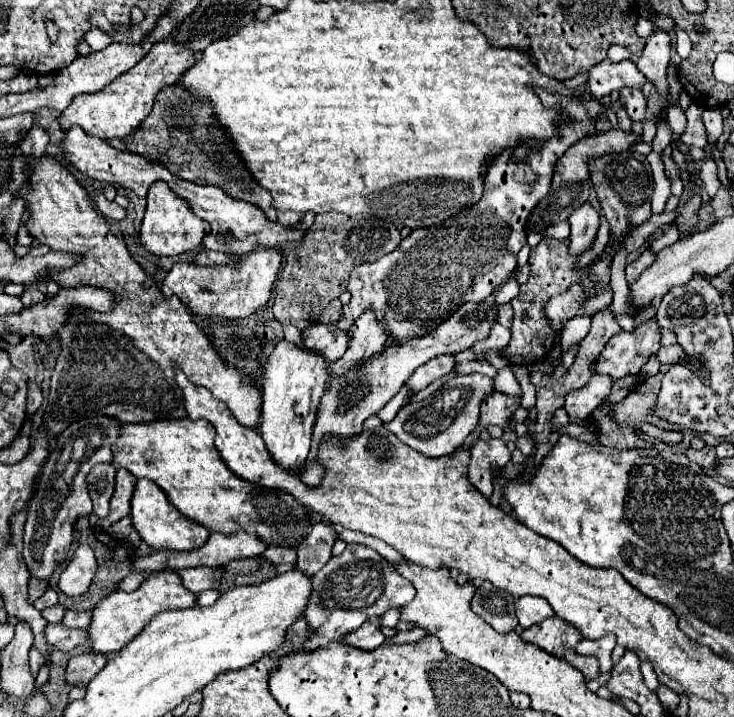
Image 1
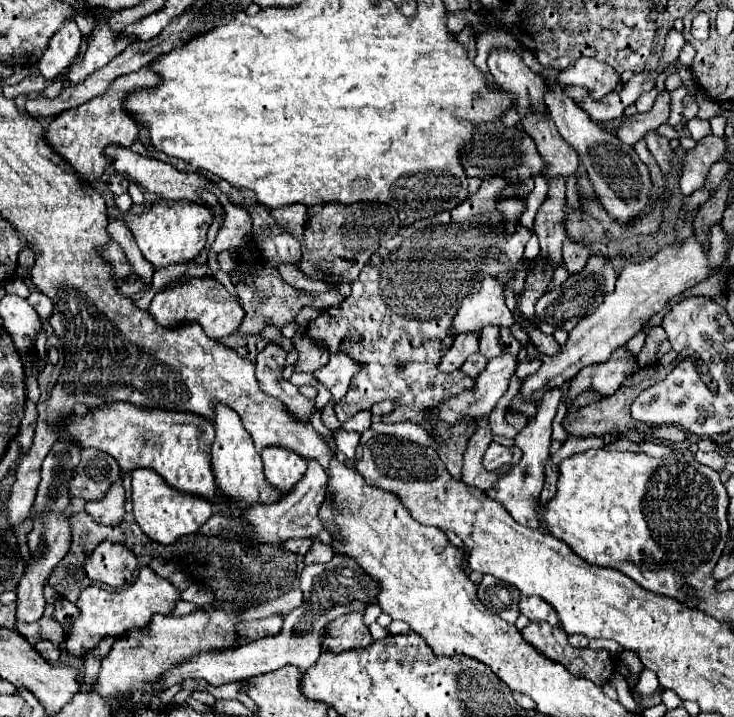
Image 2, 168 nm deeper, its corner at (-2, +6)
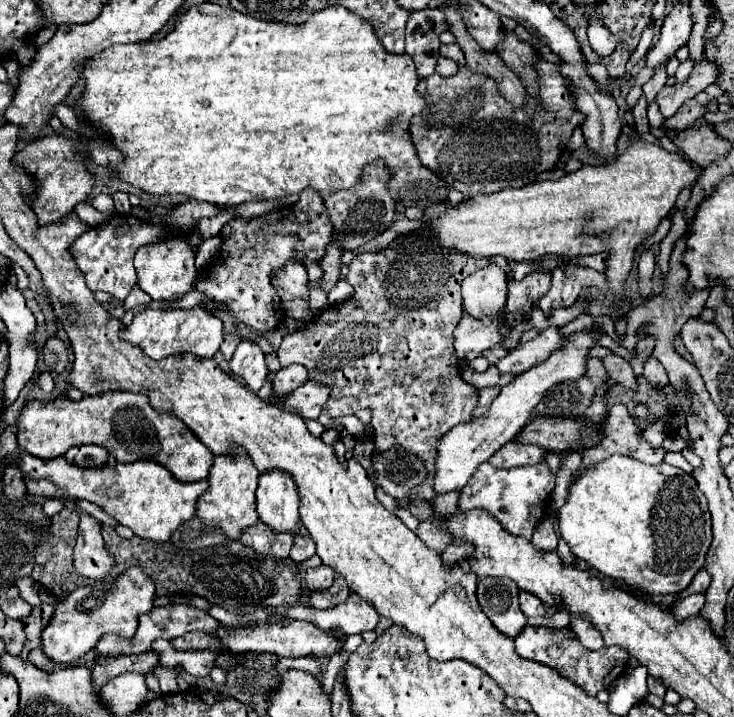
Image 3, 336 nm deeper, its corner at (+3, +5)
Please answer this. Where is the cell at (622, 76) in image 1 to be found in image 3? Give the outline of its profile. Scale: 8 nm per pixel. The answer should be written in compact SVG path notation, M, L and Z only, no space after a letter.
M541 58L537 72L541 72L541 84L537 92L539 98L529 96L523 108L507 104L497 88L497 80L485 74L469 72L467 66L461 66L459 72L449 78L435 72L433 76L419 80L417 92L425 96L425 108L413 116L409 128L421 164L433 170L449 188L459 190L465 198L475 194L493 194L505 188L521 188L525 184L533 184L543 172L555 168L565 144L571 138L571 132L581 124L583 116L573 110L567 82L559 74L559 64Z

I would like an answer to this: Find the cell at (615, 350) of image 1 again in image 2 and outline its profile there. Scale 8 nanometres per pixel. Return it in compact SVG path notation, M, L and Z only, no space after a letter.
M618 347L618 351L614 351L614 355L606 363L594 363L594 367L584 367L578 373L578 377L572 379L566 403L570 403L576 395L580 395L586 389L594 389L600 395L608 397L622 385L622 381L628 375L632 375L638 369L640 367L636 357L626 347Z

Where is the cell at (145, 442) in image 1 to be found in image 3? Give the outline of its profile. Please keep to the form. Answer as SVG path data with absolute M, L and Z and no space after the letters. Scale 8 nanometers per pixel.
M133 392L85 396L79 402L69 398L55 398L49 402L29 400L17 416L17 444L39 458L63 456L65 450L79 444L101 444L111 450L119 462L155 460L183 482L207 478L213 464L211 450L205 448L177 416L153 410L145 394Z

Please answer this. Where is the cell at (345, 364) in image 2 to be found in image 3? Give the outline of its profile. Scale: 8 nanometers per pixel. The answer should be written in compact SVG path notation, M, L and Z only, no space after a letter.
M309 380L287 396L287 400L283 402L283 410L295 412L305 420L315 420L321 414L321 408L327 402L327 398L329 398L329 388Z

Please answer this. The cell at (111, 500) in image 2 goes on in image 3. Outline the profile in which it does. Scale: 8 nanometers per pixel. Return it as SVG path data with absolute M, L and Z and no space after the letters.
M67 500L65 506L77 510L81 516L79 538L75 544L75 570L81 576L87 576L95 582L103 582L109 570L115 566L115 560L105 550L103 536L101 536L101 522L89 516L87 512L81 512L71 500Z

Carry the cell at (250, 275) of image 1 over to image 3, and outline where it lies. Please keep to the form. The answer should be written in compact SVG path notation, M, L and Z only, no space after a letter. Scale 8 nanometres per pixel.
M203 308L191 310L151 310L135 314L131 326L121 332L121 338L139 346L149 358L163 360L171 354L193 354L195 358L213 358L223 342L223 324Z

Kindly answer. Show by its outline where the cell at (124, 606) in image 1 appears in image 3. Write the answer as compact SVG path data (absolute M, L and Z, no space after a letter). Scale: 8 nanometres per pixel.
M133 566L127 572L119 574L115 582L103 592L101 604L93 608L89 604L91 598L93 598L93 586L89 584L77 588L55 606L51 622L41 632L41 650L45 652L45 656L49 656L59 664L71 664L77 658L85 656L91 648L95 648L95 644L103 634L113 632L123 638L131 638L137 630L139 614L145 614L153 608L155 584L149 576L145 576L145 572L139 566Z

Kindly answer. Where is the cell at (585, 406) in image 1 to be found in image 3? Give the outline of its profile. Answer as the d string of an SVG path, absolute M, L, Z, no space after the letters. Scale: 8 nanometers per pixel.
M613 454L599 462L597 468L589 468L569 488L569 498L559 510L559 532L567 540L571 552L597 572L609 578L621 578L653 596L665 596L685 590L691 578L703 568L711 544L711 514L691 474L669 464L647 466L627 456Z

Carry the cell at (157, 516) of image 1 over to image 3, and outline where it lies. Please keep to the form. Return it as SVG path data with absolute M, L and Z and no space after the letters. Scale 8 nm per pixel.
M15 450L3 458L3 468L5 466L17 466L23 472L27 494L63 500L89 500L103 508L103 512L113 516L123 526L129 526L139 538L155 542L167 542L183 522L195 516L197 498L209 486L207 480L179 482L165 466L153 460L117 464L115 468L109 468L109 464L103 464L99 468L83 468L67 462L63 456L45 460Z

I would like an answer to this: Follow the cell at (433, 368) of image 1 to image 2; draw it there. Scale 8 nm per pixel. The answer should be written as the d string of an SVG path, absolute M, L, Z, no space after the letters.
M462 333L454 339L446 355L438 363L440 373L452 373L462 367L462 363L468 359L468 355L478 351L478 333Z

